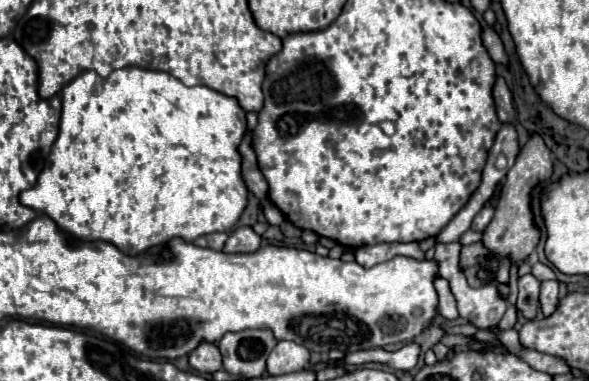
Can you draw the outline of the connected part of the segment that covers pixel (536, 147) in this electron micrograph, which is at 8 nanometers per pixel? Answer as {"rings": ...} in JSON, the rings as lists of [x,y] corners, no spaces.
{"rings":[[[532,132],[528,136],[528,142],[520,148],[516,164],[512,166],[512,170],[508,170],[508,176],[506,176],[506,182],[502,186],[500,200],[496,206],[496,214],[494,214],[492,222],[488,224],[488,228],[484,230],[484,236],[482,236],[484,246],[490,248],[496,256],[510,256],[512,262],[520,264],[538,246],[540,230],[534,224],[534,212],[530,208],[530,200],[532,200],[532,190],[540,182],[548,180],[552,176],[552,170],[554,170],[554,164],[552,164],[550,148],[544,144],[540,134]]]}

